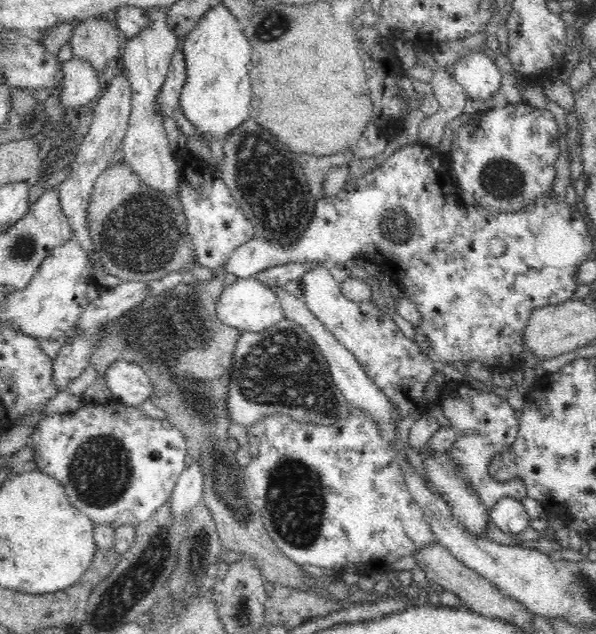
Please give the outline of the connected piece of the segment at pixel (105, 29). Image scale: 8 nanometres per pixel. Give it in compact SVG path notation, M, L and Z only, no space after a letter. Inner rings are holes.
M110 16L91 17L80 21L70 38L72 56L86 60L101 76L111 58L121 55L124 39Z

